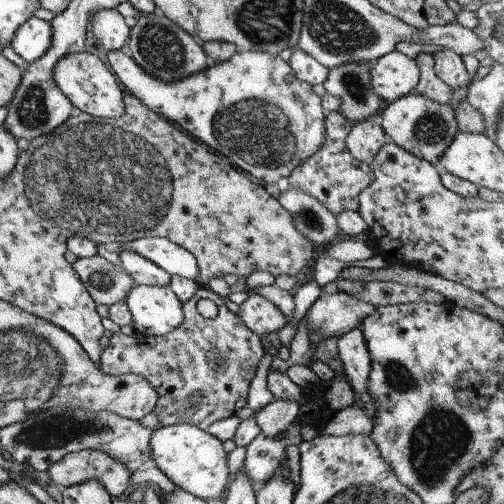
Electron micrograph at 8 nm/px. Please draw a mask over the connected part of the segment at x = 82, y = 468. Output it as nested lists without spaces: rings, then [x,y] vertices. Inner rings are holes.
[[[99,450],[68,453],[46,470],[51,480],[63,488],[82,481],[98,479],[112,497],[129,492],[128,479],[132,473],[125,464]]]

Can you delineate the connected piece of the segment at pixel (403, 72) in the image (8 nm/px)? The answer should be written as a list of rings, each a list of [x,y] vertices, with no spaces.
[[[394,50],[371,63],[369,75],[372,90],[387,104],[414,92],[420,71],[414,59]]]

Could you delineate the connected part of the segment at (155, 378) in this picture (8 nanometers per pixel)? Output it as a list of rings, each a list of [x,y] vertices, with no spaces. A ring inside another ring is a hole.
[[[199,286],[194,296],[183,304],[183,313],[185,315],[182,324],[161,337],[148,334],[129,336],[114,332],[108,346],[101,352],[99,367],[107,375],[142,375],[157,392],[155,412],[164,427],[188,423],[207,431],[213,422],[234,416],[238,414],[238,410],[247,406],[248,388],[265,350],[261,338],[244,324],[239,313],[232,313],[226,307],[224,298],[206,286]],[[201,298],[209,298],[216,304],[218,314],[214,319],[204,318],[196,309]],[[197,390],[204,394],[204,398],[198,406],[193,406],[188,397]]]

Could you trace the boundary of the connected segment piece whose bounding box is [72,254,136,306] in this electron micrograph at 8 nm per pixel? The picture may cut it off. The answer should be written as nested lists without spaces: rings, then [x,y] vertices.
[[[99,254],[93,257],[82,257],[72,264],[78,273],[85,289],[90,293],[96,304],[110,306],[124,300],[129,290],[136,285],[131,276],[124,270],[124,267],[115,266]]]

